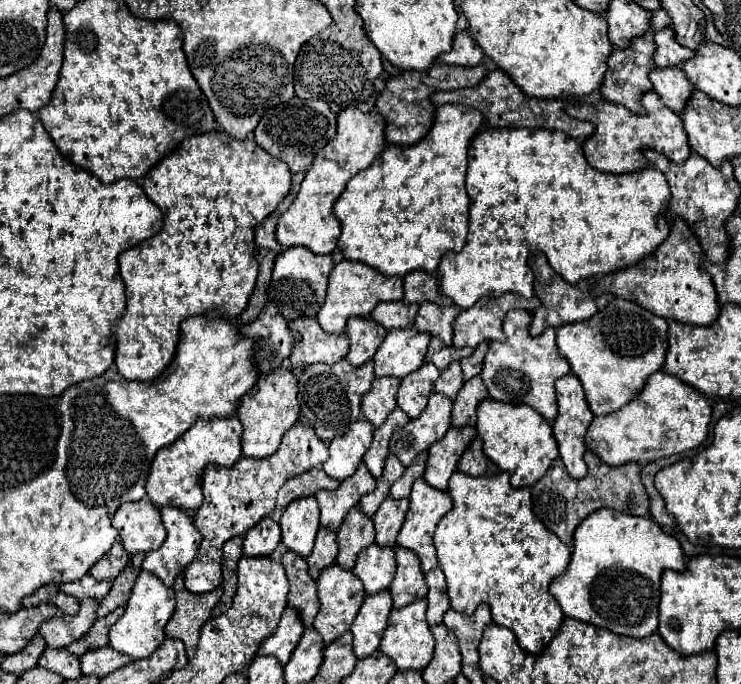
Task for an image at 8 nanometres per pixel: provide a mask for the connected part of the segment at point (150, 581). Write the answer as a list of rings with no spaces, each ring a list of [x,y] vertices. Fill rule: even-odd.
[[[141,571],[135,585],[131,599],[127,601],[125,615],[111,627],[109,643],[119,653],[129,653],[133,659],[147,659],[163,641],[165,641],[165,625],[175,611],[175,593],[167,587],[157,575],[149,571]]]

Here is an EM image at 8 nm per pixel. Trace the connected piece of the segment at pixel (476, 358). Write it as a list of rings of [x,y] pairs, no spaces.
[[[483,341],[483,343],[475,349],[475,353],[473,353],[471,357],[461,359],[461,367],[463,367],[465,379],[471,379],[471,377],[475,377],[475,375],[481,373],[481,369],[483,369],[483,359],[485,359],[487,349],[489,349],[489,341]]]

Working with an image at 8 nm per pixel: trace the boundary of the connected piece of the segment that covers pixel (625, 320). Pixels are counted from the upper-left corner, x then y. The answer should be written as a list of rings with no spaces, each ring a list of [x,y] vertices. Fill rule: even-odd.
[[[617,297],[603,311],[595,313],[595,317],[557,327],[557,345],[569,361],[571,371],[579,377],[593,415],[607,415],[635,399],[643,391],[647,377],[663,369],[667,353],[667,321],[637,303]]]

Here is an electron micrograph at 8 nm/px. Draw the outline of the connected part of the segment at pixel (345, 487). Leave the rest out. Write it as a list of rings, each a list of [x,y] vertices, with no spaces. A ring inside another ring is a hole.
[[[361,463],[355,471],[355,475],[341,481],[341,485],[335,491],[321,489],[315,497],[319,501],[321,509],[321,525],[327,529],[337,531],[345,515],[359,503],[359,499],[375,489],[375,477],[369,473],[369,469]]]

